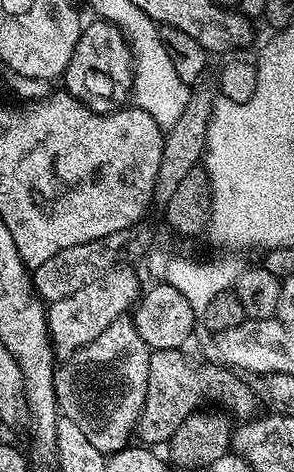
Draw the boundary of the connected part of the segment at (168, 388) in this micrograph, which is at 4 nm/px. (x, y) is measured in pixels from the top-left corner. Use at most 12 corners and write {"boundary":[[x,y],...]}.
{"boundary":[[178,349],[151,354],[137,430],[166,446],[204,407],[235,419],[255,393],[222,363],[194,369]]}

